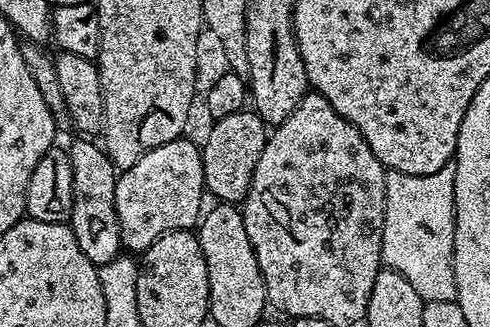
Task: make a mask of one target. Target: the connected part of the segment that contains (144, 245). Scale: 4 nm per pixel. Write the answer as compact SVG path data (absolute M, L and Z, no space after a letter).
M187 140L170 141L153 147L153 151L141 155L141 159L133 163L133 167L124 169L118 174L115 183L115 206L124 250L141 255L150 245L157 243L157 239L161 239L163 233L172 233L178 229L194 230L198 226L205 209L205 204L203 205L203 193L205 194L203 154L196 142L194 145L193 142Z

